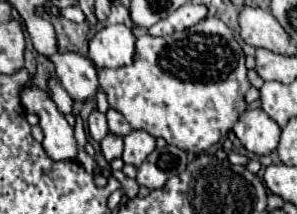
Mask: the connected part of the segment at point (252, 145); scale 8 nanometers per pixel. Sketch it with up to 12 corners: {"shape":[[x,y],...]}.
{"shape":[[248,108],[232,130],[258,156],[274,152],[280,126]]}

